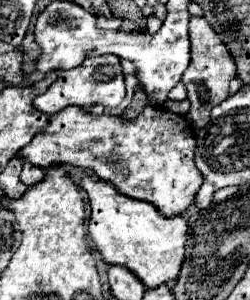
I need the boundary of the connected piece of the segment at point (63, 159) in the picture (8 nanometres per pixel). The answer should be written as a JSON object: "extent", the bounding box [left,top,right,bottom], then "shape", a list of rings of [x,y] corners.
{"extent":[16,105,202,217],"shape":[[[148,105],[138,119],[128,121],[122,117],[108,115],[94,117],[92,113],[84,113],[80,107],[66,107],[62,109],[62,113],[48,117],[48,127],[42,129],[42,133],[36,133],[34,141],[30,141],[30,145],[18,151],[16,157],[34,163],[42,169],[48,169],[52,165],[78,165],[82,169],[92,169],[102,181],[110,181],[118,193],[138,201],[154,203],[160,215],[172,217],[180,215],[194,203],[194,197],[202,185],[202,177],[194,165],[194,149],[196,139],[188,119],[170,111],[160,113],[160,109]]]}

